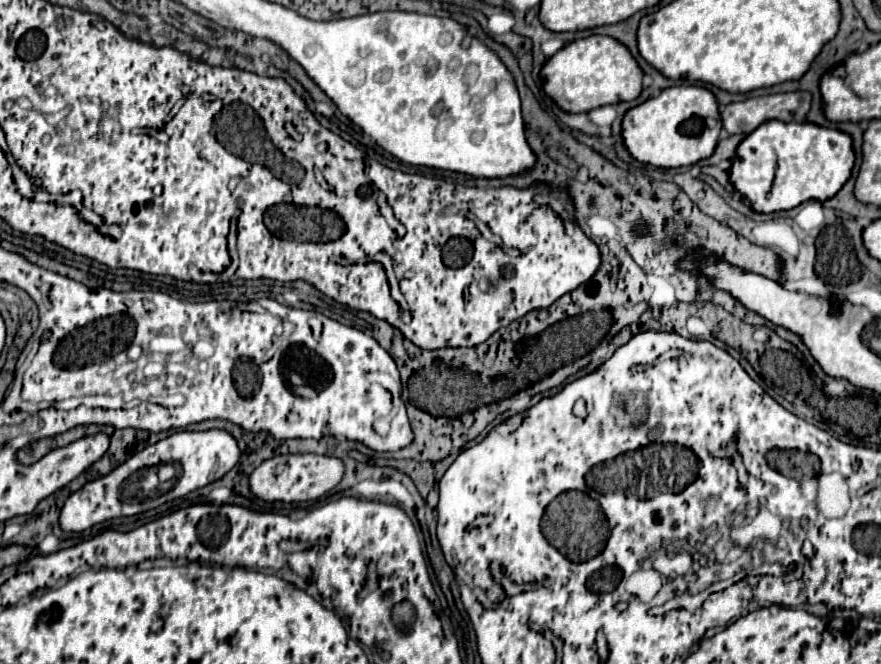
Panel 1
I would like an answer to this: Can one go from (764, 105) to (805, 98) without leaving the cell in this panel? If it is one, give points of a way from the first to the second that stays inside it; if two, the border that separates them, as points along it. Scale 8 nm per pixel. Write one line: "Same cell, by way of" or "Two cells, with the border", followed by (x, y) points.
Same cell, by way of (784, 107)

